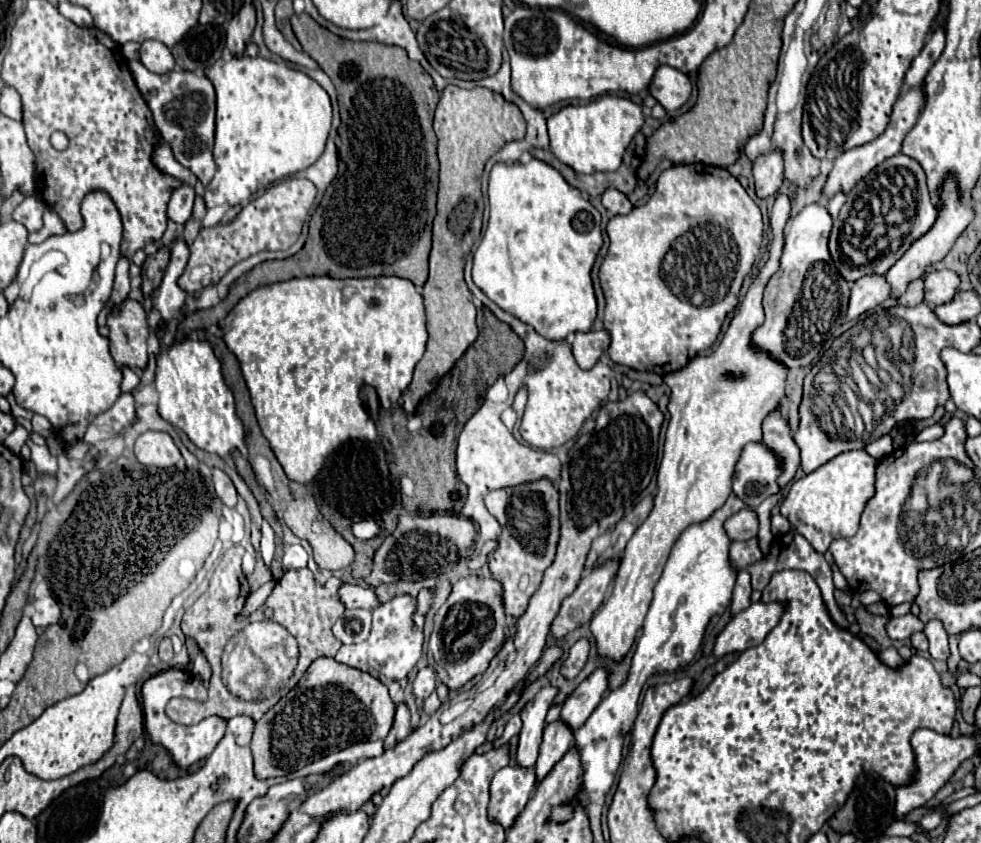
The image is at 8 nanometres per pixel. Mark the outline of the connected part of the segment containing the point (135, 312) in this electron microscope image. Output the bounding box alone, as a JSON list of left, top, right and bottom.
[108,299,148,369]

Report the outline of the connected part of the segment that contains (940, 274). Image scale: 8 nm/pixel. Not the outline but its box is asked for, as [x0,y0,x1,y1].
[924,269,960,307]

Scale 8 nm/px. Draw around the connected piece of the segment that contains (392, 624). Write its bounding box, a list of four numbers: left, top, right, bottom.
[334,593,424,683]

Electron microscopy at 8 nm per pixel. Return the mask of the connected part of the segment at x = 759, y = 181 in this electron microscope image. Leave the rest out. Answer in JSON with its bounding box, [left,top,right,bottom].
[754,151,784,199]

